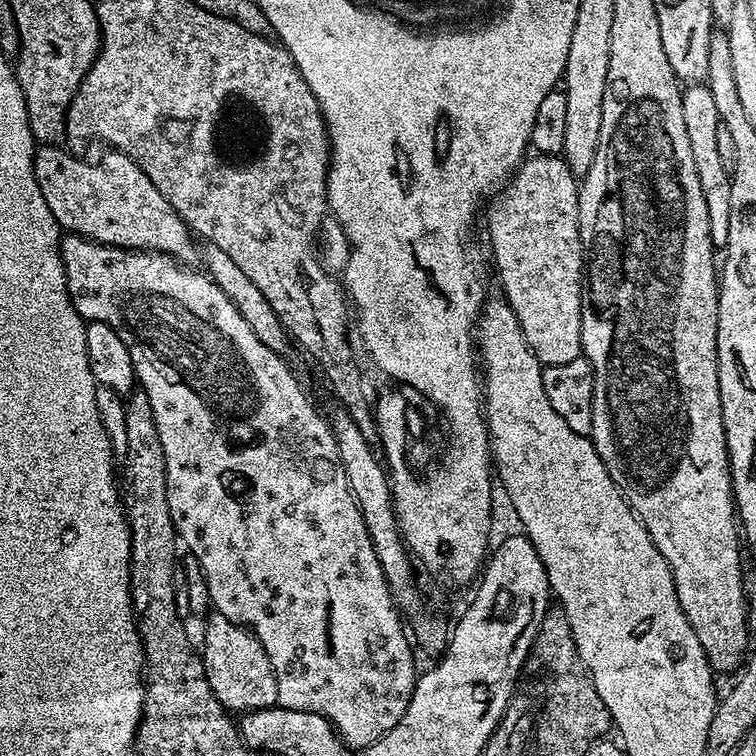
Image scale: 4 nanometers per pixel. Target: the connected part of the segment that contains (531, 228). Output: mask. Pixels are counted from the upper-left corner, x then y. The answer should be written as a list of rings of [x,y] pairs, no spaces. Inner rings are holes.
[[[532,154],[488,208],[488,240],[500,271],[503,299],[514,310],[530,350],[544,366],[582,356],[586,253],[580,241],[579,201],[578,178],[568,163],[560,156]]]

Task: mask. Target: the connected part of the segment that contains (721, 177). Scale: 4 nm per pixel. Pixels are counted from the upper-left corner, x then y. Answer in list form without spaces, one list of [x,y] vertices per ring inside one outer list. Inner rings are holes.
[[[707,83],[687,85],[682,91],[682,115],[686,122],[686,134],[690,138],[690,151],[694,153],[694,170],[698,170],[698,183],[702,185],[702,198],[706,198],[706,214],[710,218],[710,238],[713,249],[723,249],[730,230],[730,182],[732,173],[722,166],[718,155],[718,126],[721,124],[714,94]]]

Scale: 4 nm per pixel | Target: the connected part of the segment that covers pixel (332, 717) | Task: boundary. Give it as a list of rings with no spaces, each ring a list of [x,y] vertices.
[[[71,234],[65,235],[60,241],[60,257],[66,270],[68,297],[80,317],[85,322],[97,320],[114,326],[114,330],[118,330],[118,338],[122,338],[122,342],[126,342],[126,350],[130,350],[130,362],[134,362],[136,379],[146,398],[150,398],[150,410],[154,410],[158,438],[162,438],[162,454],[166,458],[166,502],[170,506],[170,518],[183,547],[185,544],[187,551],[198,558],[202,566],[211,607],[230,618],[230,622],[244,625],[256,635],[258,642],[262,642],[262,650],[266,650],[266,658],[278,682],[276,704],[279,707],[325,716],[332,723],[336,735],[349,748],[367,750],[400,721],[402,714],[406,714],[406,706],[410,706],[418,679],[417,653],[406,631],[405,621],[404,624],[400,621],[402,612],[382,574],[378,554],[374,554],[362,510],[358,510],[350,482],[346,482],[346,470],[342,470],[342,458],[338,458],[338,442],[332,433],[331,423],[325,417],[324,420],[320,417],[319,410],[312,405],[311,398],[304,393],[303,386],[288,369],[285,357],[270,350],[270,346],[258,342],[254,330],[250,330],[246,318],[238,314],[234,302],[230,302],[230,298],[226,298],[226,294],[222,294],[222,290],[218,290],[218,286],[203,271],[191,272],[188,269],[191,267],[158,252],[115,248],[87,240],[85,236]]]

